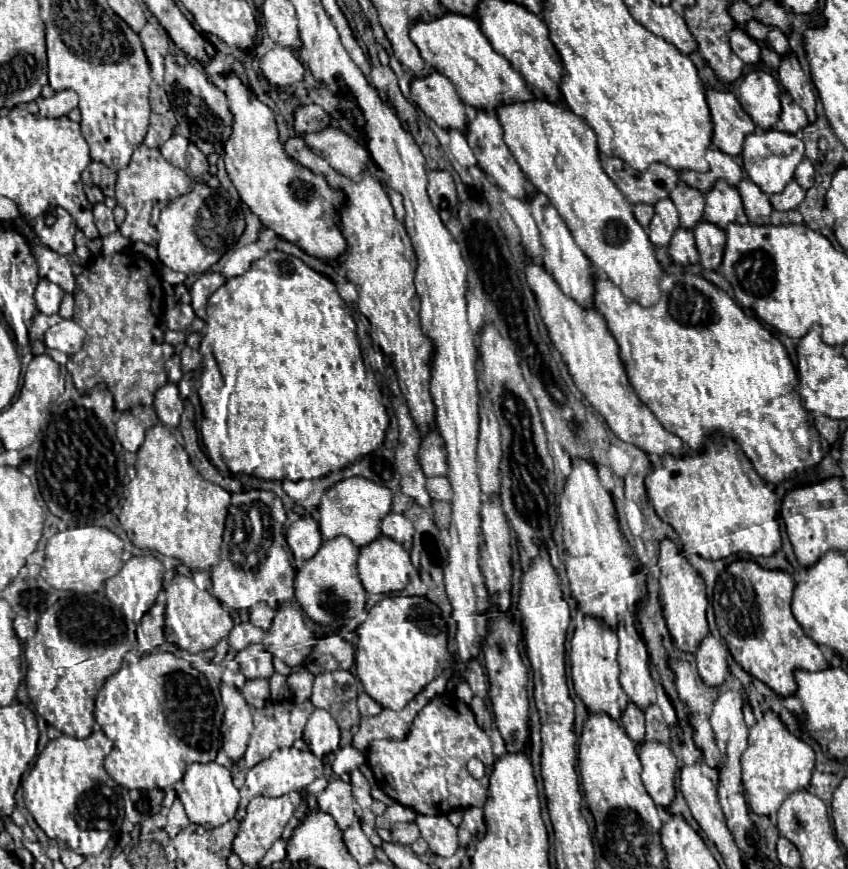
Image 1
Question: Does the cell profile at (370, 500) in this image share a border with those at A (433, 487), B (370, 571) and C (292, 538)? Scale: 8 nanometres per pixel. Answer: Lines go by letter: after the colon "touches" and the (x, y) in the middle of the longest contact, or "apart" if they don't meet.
A: apart
B: touches (370, 541)
C: touches (318, 527)

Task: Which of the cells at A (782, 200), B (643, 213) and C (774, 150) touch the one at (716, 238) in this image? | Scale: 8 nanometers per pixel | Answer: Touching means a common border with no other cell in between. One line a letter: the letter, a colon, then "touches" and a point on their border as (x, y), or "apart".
A: apart
B: apart
C: apart

